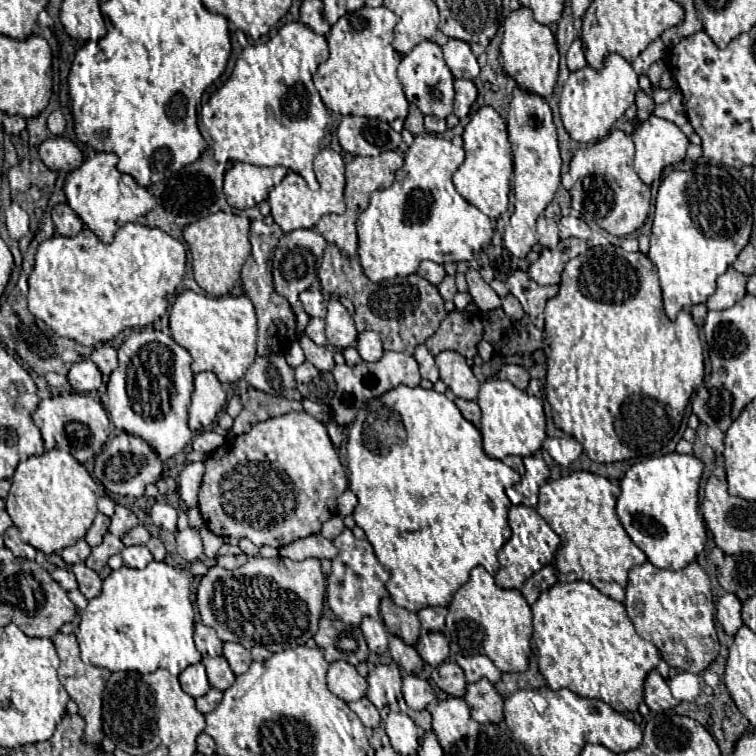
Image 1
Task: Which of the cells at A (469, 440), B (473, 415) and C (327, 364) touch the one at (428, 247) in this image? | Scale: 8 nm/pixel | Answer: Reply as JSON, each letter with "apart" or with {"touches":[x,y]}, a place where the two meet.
{"A":"apart","B":"apart","C":"apart"}

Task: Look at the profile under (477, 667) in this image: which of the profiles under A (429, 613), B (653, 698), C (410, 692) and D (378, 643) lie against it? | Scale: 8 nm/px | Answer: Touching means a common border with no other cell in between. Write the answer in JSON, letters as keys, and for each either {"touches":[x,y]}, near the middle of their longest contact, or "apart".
{"A":"apart","B":"apart","C":"apart","D":"apart"}

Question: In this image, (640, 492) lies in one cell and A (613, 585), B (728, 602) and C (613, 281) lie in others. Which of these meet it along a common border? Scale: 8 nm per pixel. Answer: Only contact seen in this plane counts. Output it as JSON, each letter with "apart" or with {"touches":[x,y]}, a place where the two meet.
{"A":{"touches":[623,525]},"B":"apart","C":{"touches":[649,458]}}

